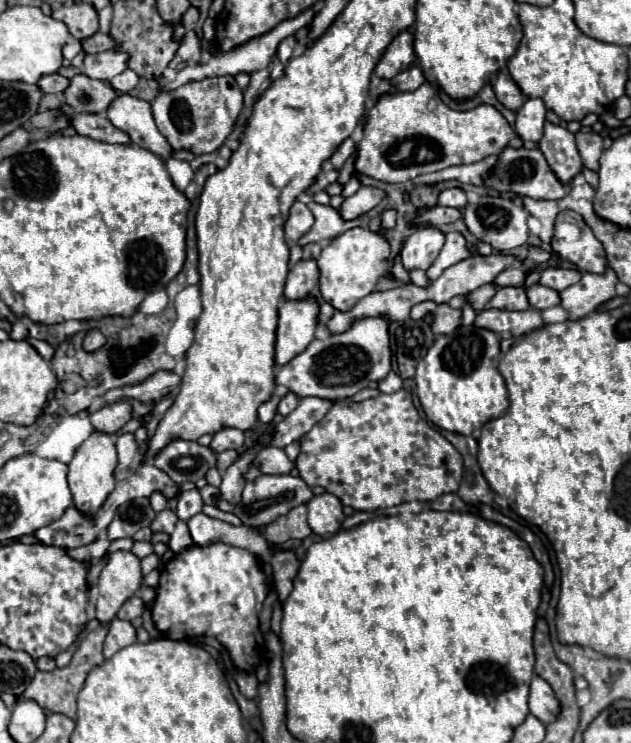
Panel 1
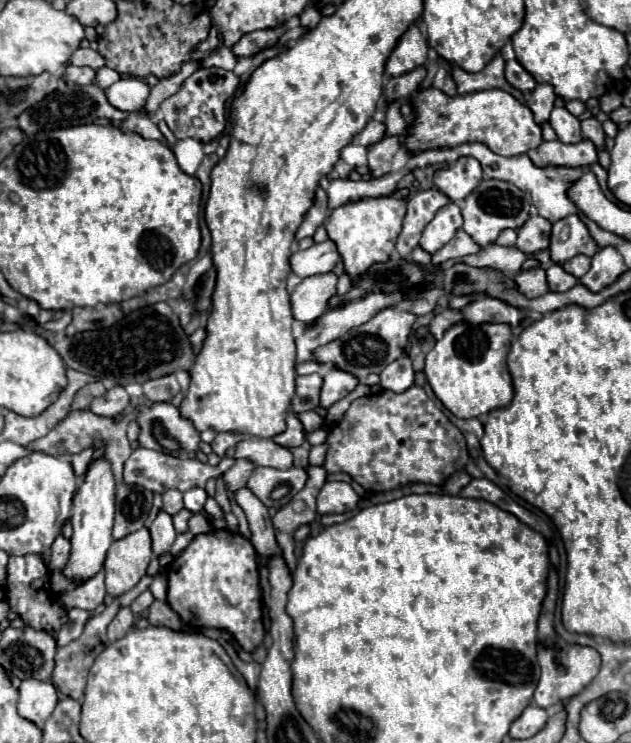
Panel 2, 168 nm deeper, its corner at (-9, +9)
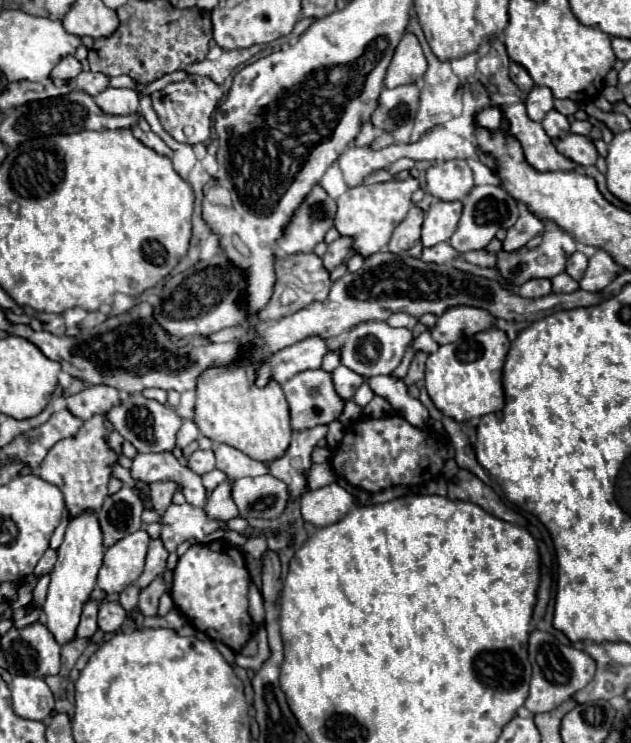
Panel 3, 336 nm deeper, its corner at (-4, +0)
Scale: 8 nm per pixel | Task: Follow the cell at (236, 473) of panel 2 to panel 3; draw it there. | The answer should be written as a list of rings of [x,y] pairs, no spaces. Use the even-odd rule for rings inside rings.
[[[220,483],[206,499],[206,505],[204,505],[204,511],[206,511],[206,517],[210,521],[214,519],[220,519],[220,521],[228,521],[232,517],[238,515],[238,509],[230,497],[230,483]]]

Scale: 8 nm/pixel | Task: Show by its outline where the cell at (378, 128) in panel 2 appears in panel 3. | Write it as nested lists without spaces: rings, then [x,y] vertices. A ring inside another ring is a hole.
[[[366,121],[366,123],[362,125],[358,137],[356,137],[356,145],[360,145],[360,147],[362,147],[362,145],[370,145],[370,143],[374,141],[374,137],[376,137],[376,131],[374,131],[372,123]]]

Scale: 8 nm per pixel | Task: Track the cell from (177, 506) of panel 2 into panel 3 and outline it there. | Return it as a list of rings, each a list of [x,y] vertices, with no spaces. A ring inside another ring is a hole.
[[[154,481],[148,485],[150,489],[150,503],[154,505],[156,513],[164,513],[166,507],[172,503],[172,495],[176,491],[174,481]]]

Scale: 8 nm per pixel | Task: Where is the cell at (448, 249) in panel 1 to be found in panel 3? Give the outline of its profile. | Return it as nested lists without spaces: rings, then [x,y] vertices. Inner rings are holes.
[[[438,243],[432,247],[424,247],[420,259],[426,263],[442,265],[442,263],[452,263],[456,257],[458,257],[458,251],[454,247],[450,247],[448,243]]]

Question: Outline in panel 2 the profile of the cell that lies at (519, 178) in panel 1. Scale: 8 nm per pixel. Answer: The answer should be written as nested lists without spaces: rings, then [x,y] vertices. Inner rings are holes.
[[[555,140],[555,142],[543,142],[539,148],[529,150],[527,156],[539,168],[549,168],[549,166],[577,168],[577,166],[589,166],[597,162],[595,152],[597,150],[593,142],[589,140],[581,140],[579,144],[563,144]]]

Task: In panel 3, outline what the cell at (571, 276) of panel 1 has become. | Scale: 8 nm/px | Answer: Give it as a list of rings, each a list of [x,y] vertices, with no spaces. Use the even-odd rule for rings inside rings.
[[[576,251],[576,253],[574,253],[570,259],[568,259],[568,267],[566,267],[566,273],[568,273],[572,279],[580,281],[580,279],[582,279],[582,273],[586,271],[586,265],[588,265],[588,257],[586,257],[584,253]]]

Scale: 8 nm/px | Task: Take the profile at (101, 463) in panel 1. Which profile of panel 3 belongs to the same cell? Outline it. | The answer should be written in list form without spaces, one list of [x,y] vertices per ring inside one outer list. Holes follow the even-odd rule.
[[[84,513],[68,523],[64,543],[58,547],[58,561],[54,571],[50,573],[50,587],[44,607],[42,609],[42,622],[50,629],[58,645],[68,645],[76,639],[76,627],[80,623],[82,607],[90,599],[90,593],[96,585],[96,575],[102,565],[104,547],[102,547],[102,529],[94,513]]]

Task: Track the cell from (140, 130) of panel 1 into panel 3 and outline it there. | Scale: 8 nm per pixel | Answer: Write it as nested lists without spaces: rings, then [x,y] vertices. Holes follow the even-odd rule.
[[[108,87],[106,91],[98,93],[94,101],[98,101],[98,107],[104,113],[112,113],[112,115],[130,115],[130,113],[136,113],[140,107],[138,93],[132,89]]]

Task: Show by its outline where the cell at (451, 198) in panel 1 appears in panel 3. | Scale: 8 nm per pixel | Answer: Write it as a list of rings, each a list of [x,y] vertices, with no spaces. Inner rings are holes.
[[[464,159],[434,163],[426,171],[428,193],[442,201],[462,201],[474,187],[472,169]]]

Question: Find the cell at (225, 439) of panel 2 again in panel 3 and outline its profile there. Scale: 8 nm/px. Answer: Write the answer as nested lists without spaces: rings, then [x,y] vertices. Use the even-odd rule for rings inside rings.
[[[194,451],[190,457],[186,457],[186,467],[190,471],[194,471],[196,475],[204,475],[208,471],[212,471],[216,465],[214,453],[212,451]]]

